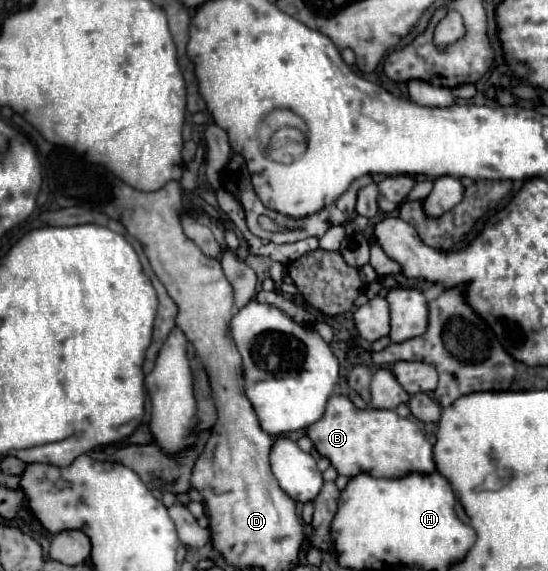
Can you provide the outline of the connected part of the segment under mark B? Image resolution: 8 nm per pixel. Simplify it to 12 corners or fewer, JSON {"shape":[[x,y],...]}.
{"shape":[[332,395],[306,429],[338,475],[436,469],[412,419]]}

